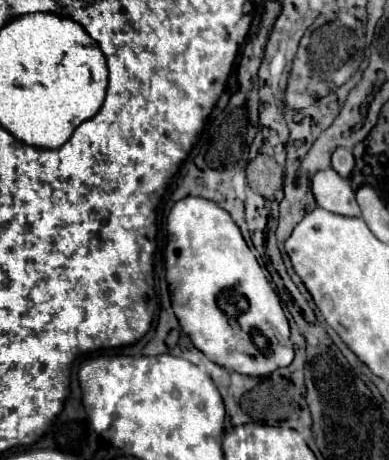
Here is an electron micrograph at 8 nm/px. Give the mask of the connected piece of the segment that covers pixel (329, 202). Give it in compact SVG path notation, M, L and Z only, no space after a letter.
M334 169L318 171L312 177L312 193L316 197L318 207L338 213L338 215L360 215L360 207L354 199L354 191L348 179L340 177Z

